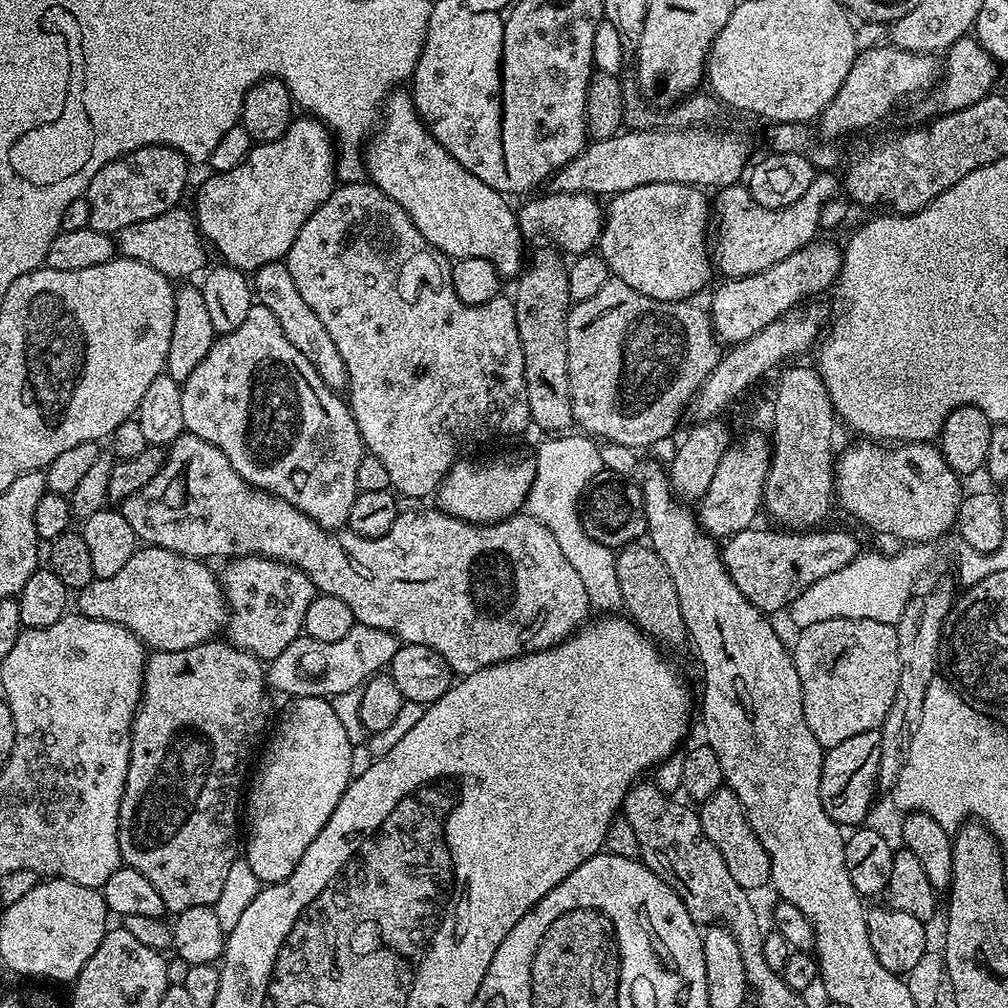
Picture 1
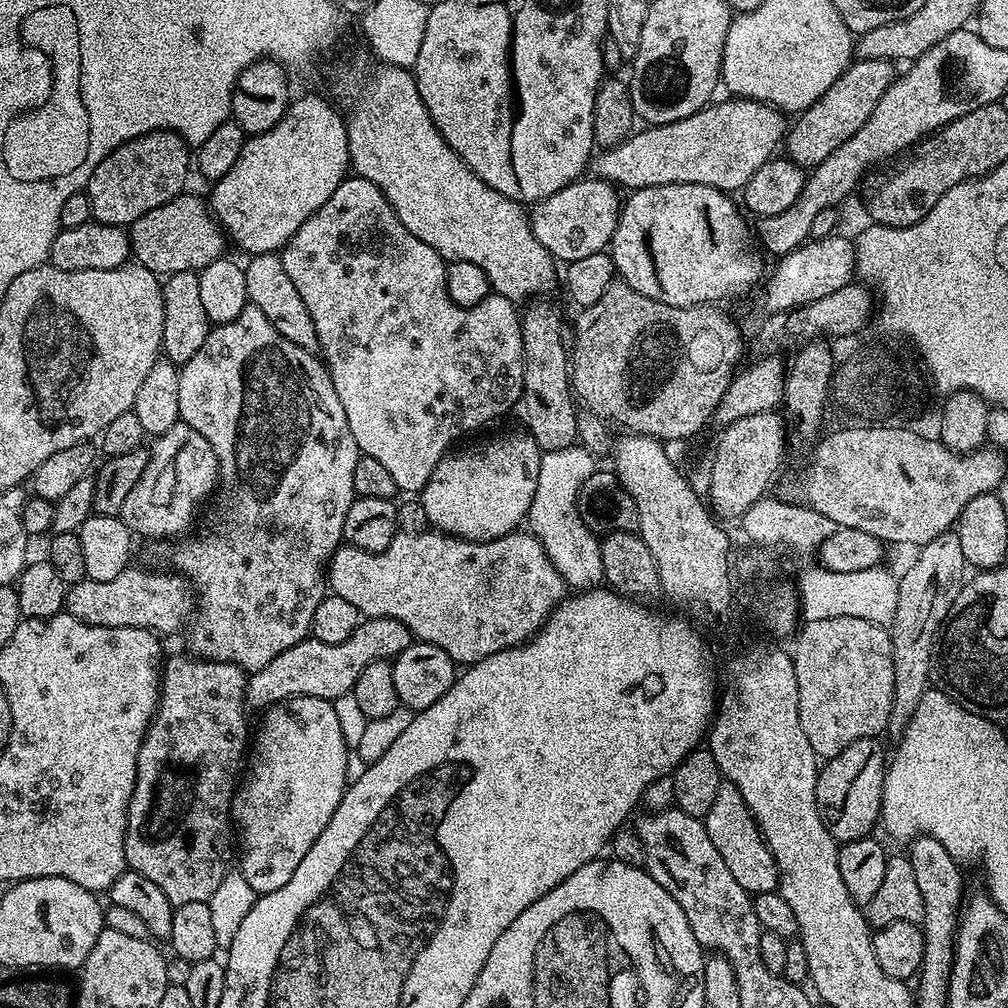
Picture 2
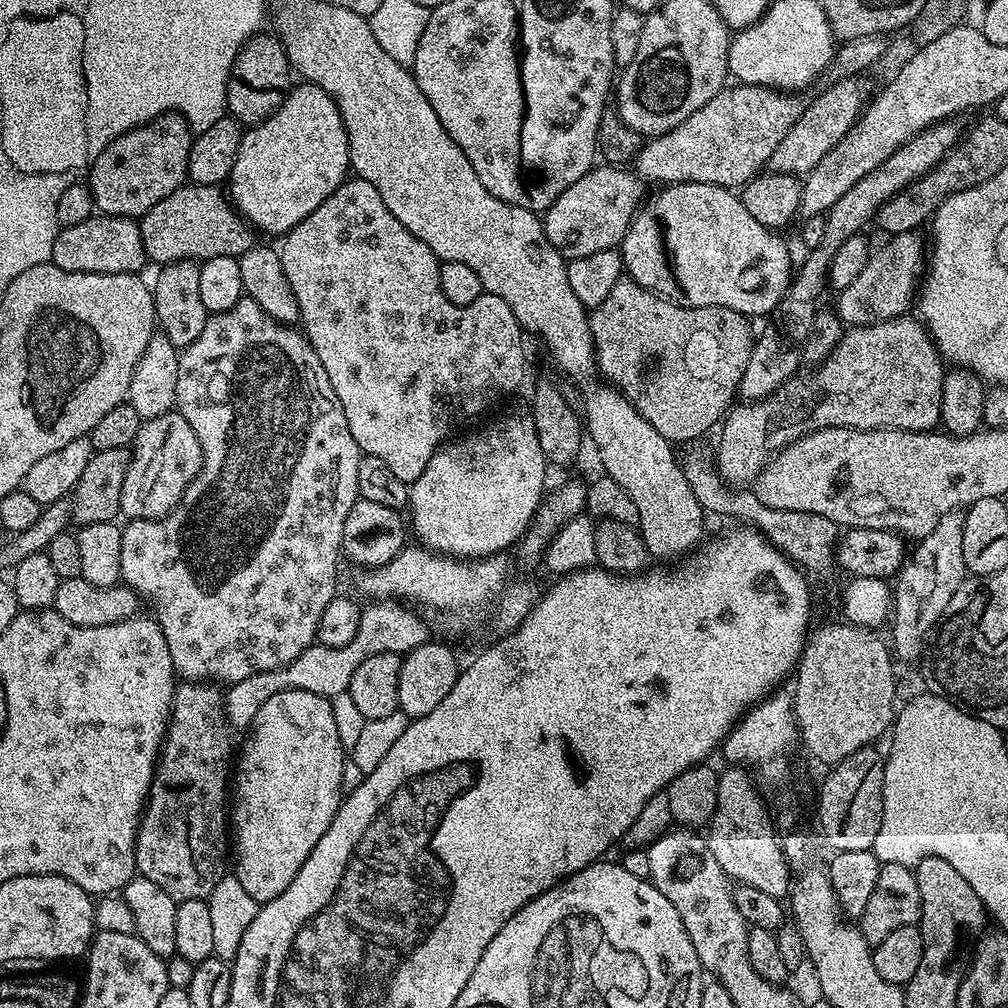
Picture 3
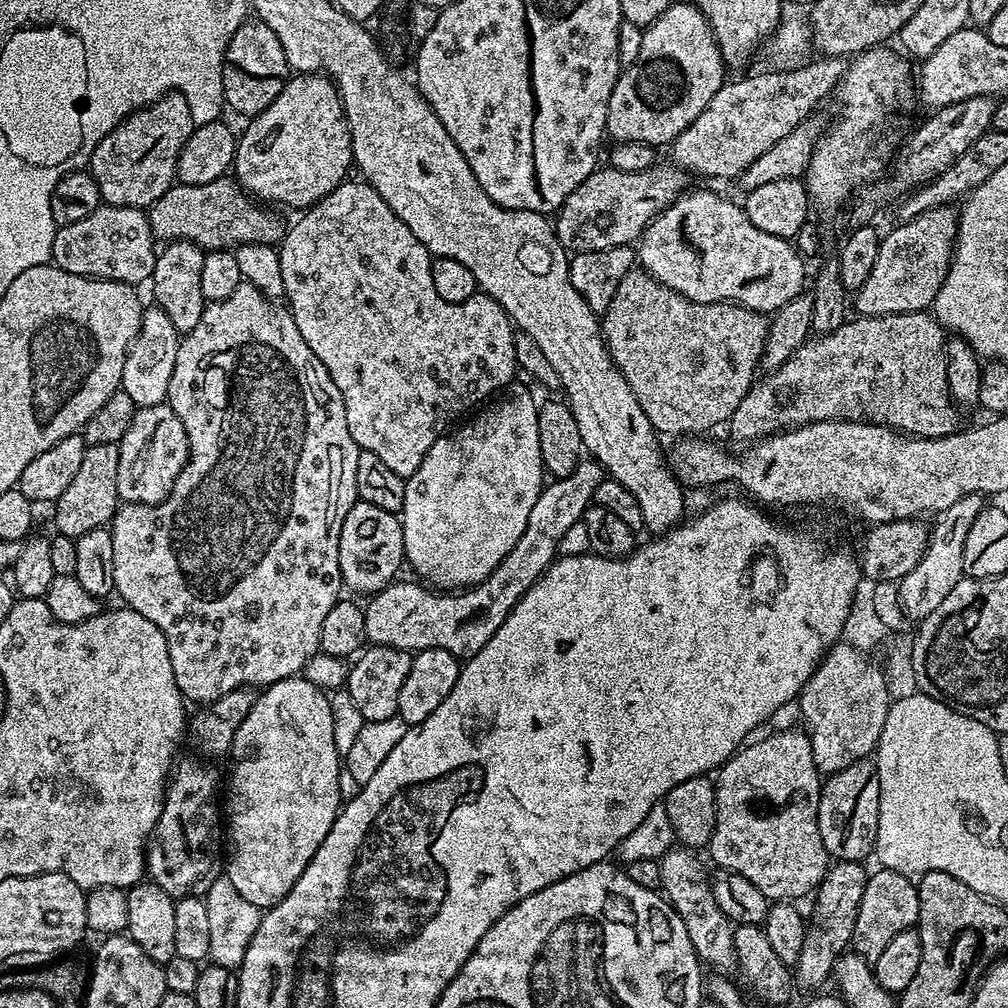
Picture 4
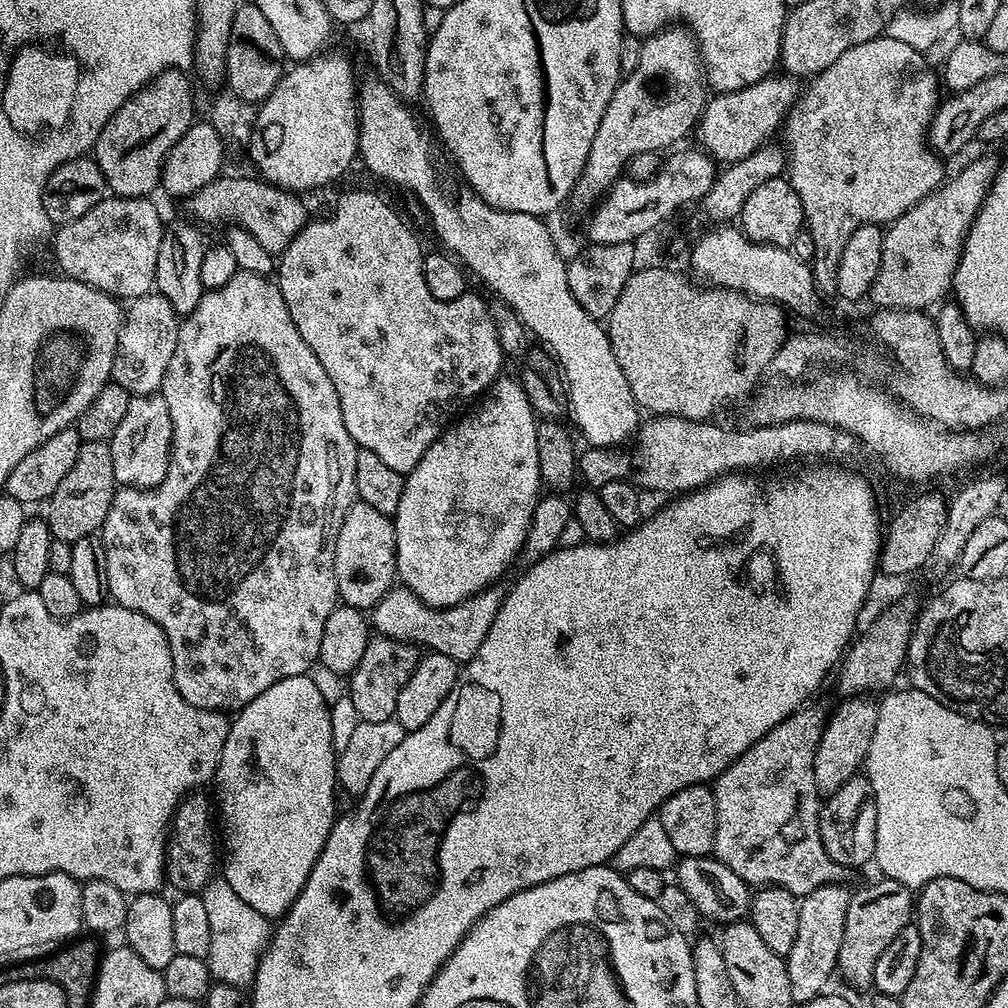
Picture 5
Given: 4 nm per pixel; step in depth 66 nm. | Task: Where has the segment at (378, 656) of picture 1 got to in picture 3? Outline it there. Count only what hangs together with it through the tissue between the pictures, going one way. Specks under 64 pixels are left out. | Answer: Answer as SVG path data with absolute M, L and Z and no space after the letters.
M372 600L365 603L360 610L358 634L354 634L354 639L346 642L346 646L331 648L314 642L306 650L302 650L302 654L298 654L294 662L278 670L250 674L250 678L242 678L242 682L231 685L224 697L224 715L227 723L233 729L247 729L258 714L262 702L268 701L271 696L282 690L291 688L310 690L310 694L329 698L347 692L350 678L354 678L354 670L358 670L358 666L362 666L366 658L374 654L390 654L391 652L407 654L413 652L418 646L429 643L428 624L419 614L421 615L415 607L399 600Z

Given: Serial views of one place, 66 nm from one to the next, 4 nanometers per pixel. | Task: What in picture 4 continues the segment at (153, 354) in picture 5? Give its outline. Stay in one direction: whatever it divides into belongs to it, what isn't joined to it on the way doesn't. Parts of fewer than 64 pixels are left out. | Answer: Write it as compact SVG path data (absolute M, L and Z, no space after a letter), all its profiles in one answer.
M155 306L145 309L139 332L128 348L126 362L123 363L121 382L121 391L130 395L137 407L145 408L165 403L181 339L181 333L162 309Z

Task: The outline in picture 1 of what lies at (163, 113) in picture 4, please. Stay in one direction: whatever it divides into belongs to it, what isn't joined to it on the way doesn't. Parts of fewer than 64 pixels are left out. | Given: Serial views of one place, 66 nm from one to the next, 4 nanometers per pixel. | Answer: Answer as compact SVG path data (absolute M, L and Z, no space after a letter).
M151 144L145 148L139 148L133 152L127 152L124 156L112 160L90 182L86 193L86 199L90 206L90 218L88 227L118 234L126 226L134 226L134 222L146 222L146 218L154 218L158 214L166 214L166 210L177 207L181 203L180 195L188 184L188 167L190 161L178 149L170 148L163 144Z

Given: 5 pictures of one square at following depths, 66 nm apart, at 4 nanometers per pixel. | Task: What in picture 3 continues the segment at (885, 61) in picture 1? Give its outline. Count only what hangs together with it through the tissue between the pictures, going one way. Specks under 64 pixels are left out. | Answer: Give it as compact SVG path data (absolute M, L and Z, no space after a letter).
M860 78L850 80L840 80L837 84L825 87L824 93L816 101L809 103L804 112L790 126L790 134L778 142L778 150L770 154L766 165L769 172L781 172L790 174L797 178L803 178L830 154L830 150L854 127L856 121L860 119L861 112L866 107L866 95L864 96L864 84Z

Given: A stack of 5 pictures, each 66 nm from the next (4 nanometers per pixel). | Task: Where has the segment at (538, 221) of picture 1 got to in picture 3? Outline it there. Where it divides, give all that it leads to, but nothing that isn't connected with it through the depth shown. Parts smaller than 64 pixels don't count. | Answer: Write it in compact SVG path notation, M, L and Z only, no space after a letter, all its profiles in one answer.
M624 166L603 167L593 167L592 171L578 178L578 182L562 190L558 199L543 213L544 233L565 257L585 256L603 248L616 248L628 233L637 207L636 199L640 196L641 177L627 172Z

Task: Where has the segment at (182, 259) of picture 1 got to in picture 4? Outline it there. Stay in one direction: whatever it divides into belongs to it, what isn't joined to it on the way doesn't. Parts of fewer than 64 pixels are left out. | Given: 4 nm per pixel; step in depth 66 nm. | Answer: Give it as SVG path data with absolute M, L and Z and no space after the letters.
M227 175L214 182L202 182L202 186L177 182L147 209L152 234L157 241L189 240L210 252L235 250L242 244L279 245L286 231L286 220L276 212L279 211L253 198Z

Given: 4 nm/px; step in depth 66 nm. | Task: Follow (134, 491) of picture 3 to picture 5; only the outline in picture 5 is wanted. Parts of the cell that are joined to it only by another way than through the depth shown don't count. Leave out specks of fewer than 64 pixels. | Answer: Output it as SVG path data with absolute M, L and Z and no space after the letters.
M158 394L133 395L110 443L117 485L125 488L157 488L166 476L168 459L172 453L172 423L170 410L166 410L166 398Z

